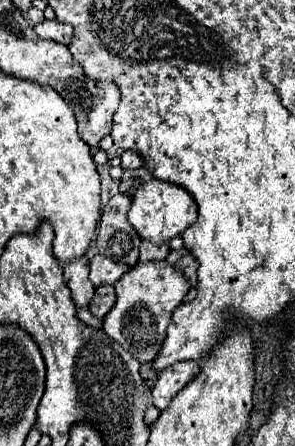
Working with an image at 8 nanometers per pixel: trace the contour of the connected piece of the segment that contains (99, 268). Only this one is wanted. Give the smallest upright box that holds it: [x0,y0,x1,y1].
[90,255,128,287]

